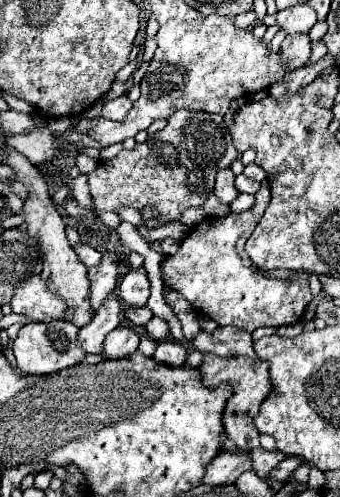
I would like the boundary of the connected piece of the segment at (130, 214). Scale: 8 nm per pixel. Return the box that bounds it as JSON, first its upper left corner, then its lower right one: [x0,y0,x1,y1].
[117,207,145,225]

